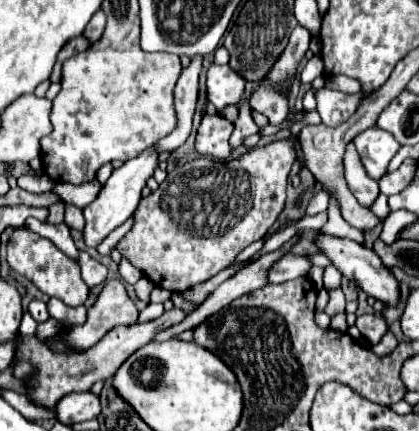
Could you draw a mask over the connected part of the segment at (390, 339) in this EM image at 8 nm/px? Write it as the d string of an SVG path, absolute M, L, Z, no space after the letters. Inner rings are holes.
M388 330L388 332L382 336L382 340L372 346L372 350L374 350L378 356L384 356L384 354L390 354L390 352L396 348L396 344L398 344L398 340L396 340L394 334Z

